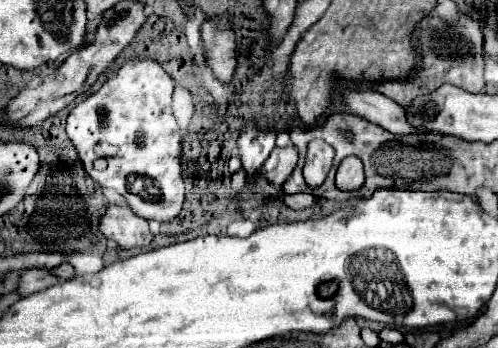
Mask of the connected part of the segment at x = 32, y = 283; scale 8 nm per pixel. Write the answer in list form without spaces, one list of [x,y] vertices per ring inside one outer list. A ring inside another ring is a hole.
[[[30,269],[30,271],[24,271],[24,273],[20,275],[16,293],[18,293],[20,297],[28,297],[28,295],[32,295],[32,293],[38,293],[38,291],[44,291],[44,289],[52,287],[54,283],[58,283],[58,279],[52,277],[48,271]]]

